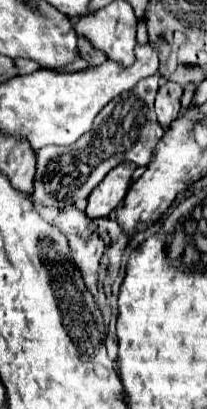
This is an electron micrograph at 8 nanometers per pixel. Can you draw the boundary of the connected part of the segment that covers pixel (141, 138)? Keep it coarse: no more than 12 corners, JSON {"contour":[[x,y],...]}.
{"contour":[[159,74],[113,98],[89,134],[37,152],[33,198],[63,208],[163,136]]}

